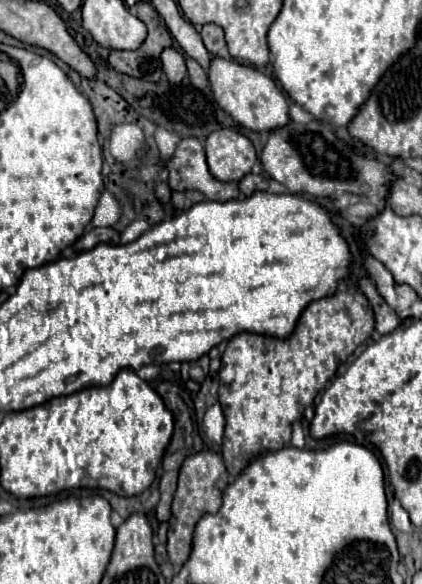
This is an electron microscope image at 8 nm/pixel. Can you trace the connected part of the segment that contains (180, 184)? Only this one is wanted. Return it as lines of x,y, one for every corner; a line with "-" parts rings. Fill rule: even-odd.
186,137
176,145
176,153
166,161
166,169
172,191
196,189
210,201
230,201
240,195
238,183
222,183
210,175
204,147
196,137

